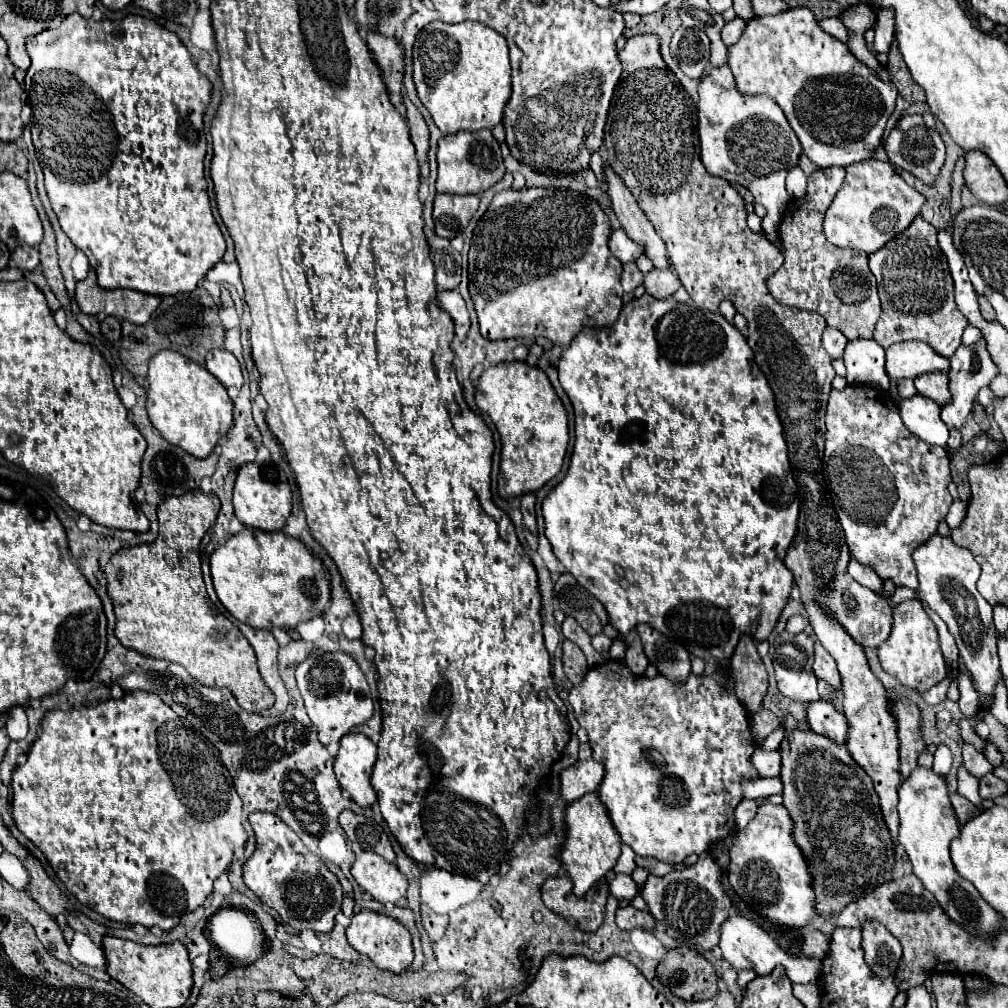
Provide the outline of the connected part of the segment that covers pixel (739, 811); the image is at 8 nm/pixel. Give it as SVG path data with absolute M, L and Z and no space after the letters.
M766 797L750 800L743 799L734 812L734 818L738 829L745 828L754 818L759 806L764 802Z

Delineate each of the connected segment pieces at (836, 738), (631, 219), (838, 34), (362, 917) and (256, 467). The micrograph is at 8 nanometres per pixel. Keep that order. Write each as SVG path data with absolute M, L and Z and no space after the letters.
M818 700L808 706L808 726L812 732L822 734L830 738L836 744L848 742L848 722L844 718L844 712L836 710L834 704Z
M602 158L604 166L604 180L608 186L608 196L612 200L612 208L622 222L622 228L628 232L632 240L638 240L646 246L646 256L654 262L656 268L670 268L670 260L666 256L666 244L656 234L654 226L648 222L648 218L642 214L642 210L636 204L636 198L624 186L624 180L612 170L612 166Z
M824 18L824 20L820 20L820 26L824 28L824 32L830 32L834 38L848 42L848 30L844 28L844 24L838 18Z
M362 910L360 914L352 916L352 922L346 930L348 942L360 952L366 954L378 968L390 970L390 972L404 972L412 960L414 960L414 950L412 950L412 934L394 918L374 912L374 910Z
M248 462L238 470L234 486L234 514L248 526L258 530L282 530L292 512L292 492L286 474L274 462Z

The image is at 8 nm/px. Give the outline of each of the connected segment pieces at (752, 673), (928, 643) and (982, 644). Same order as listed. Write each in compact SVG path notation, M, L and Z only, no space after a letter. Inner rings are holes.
M746 634L740 638L734 656L730 658L730 668L734 678L734 692L740 704L746 710L756 712L762 706L768 690L766 668L756 652L756 640Z
M918 600L902 602L894 610L892 634L888 636L886 642L878 646L878 662L884 668L884 672L894 676L900 684L914 688L918 692L926 692L946 678L946 664L942 658L936 626Z
M934 534L912 554L916 572L918 572L918 588L916 598L922 600L928 608L932 608L948 626L954 636L960 656L974 678L976 690L984 696L994 696L996 680L1002 676L998 652L996 652L996 628L992 622L992 606L980 596L976 590L976 582L980 578L980 564L972 558L962 546L956 546L950 536ZM946 542L946 548L942 546Z

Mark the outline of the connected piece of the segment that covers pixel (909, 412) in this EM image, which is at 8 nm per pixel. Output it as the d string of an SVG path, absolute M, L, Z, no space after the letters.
M916 394L912 398L900 398L898 410L906 428L914 436L928 444L946 447L949 429L940 420L940 406L936 402Z

